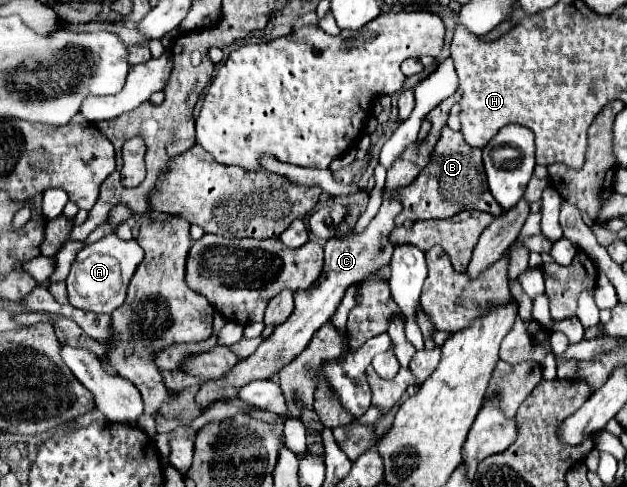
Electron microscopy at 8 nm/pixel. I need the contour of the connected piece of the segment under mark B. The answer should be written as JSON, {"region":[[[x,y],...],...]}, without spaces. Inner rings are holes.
{"region":[[[450,127],[442,129],[442,137],[432,153],[432,161],[422,169],[418,179],[404,189],[396,189],[394,195],[398,203],[402,203],[402,213],[396,217],[396,227],[402,227],[406,221],[446,219],[464,209],[488,211],[494,217],[504,213],[504,209],[496,205],[496,199],[486,185],[486,175],[482,169],[482,149],[470,147],[464,141],[464,135],[460,131],[452,131]]]}

